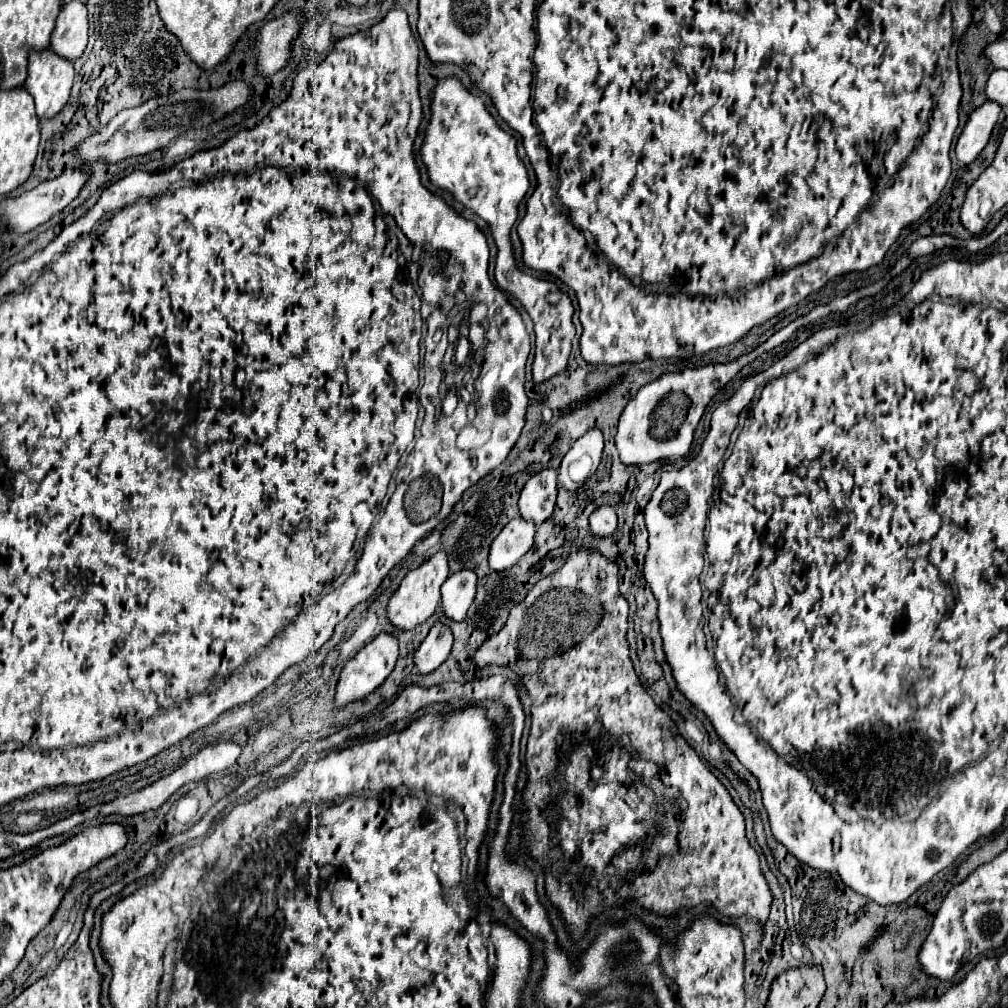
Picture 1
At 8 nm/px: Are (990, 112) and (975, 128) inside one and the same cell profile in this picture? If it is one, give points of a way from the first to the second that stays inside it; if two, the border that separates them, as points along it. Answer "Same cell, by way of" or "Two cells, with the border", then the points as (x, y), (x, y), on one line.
Same cell, by way of (981, 118)

